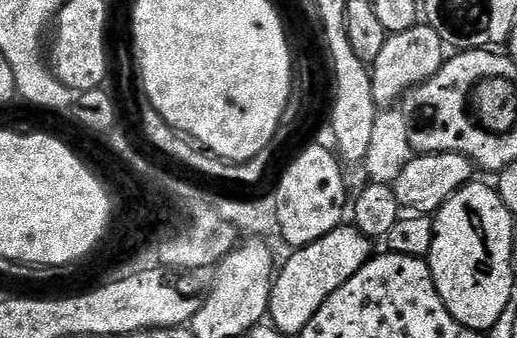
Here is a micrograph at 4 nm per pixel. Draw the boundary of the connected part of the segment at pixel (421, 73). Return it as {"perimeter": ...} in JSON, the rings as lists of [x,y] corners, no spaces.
{"perimeter":[[[419,24],[408,28],[408,32],[389,35],[380,48],[380,56],[372,64],[370,79],[372,80],[372,96],[379,108],[386,108],[401,103],[402,99],[416,86],[427,82],[442,66],[444,61],[444,44],[432,27]]]}

